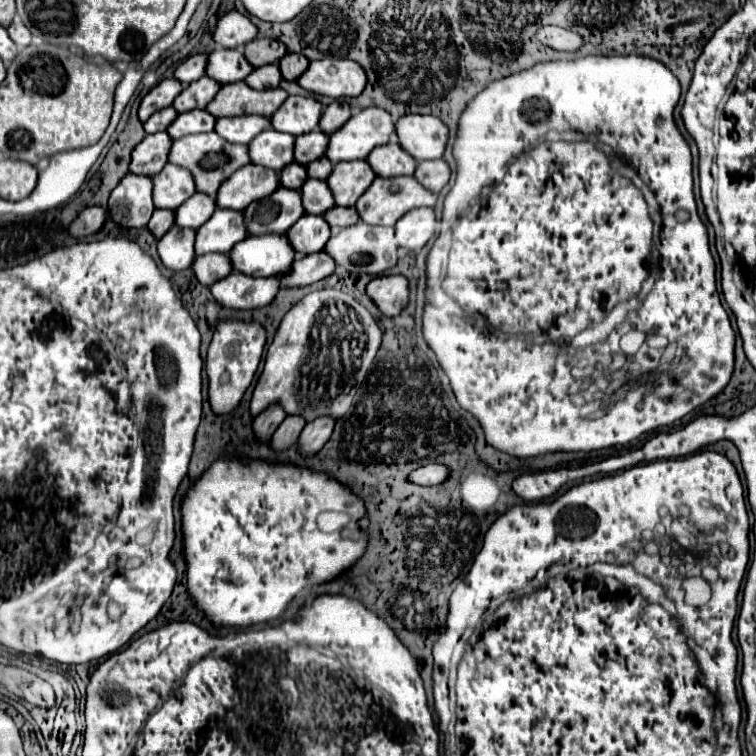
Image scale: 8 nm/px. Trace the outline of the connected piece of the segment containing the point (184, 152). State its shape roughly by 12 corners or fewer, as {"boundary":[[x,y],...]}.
{"boundary":[[213,131],[173,140],[169,162],[193,172],[197,192],[215,198],[249,146]]}

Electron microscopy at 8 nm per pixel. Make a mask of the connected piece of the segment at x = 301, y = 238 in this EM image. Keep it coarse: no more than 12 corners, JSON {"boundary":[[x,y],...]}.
{"boundary":[[305,214],[287,236],[297,252],[325,248],[331,228],[323,216]]}

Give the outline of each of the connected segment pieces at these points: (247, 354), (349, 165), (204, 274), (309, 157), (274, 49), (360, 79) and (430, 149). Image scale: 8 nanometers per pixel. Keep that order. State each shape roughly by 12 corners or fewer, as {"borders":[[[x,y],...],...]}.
{"borders":[[[227,318],[209,344],[209,402],[231,412],[261,362],[265,328]],[[367,160],[335,164],[337,206],[350,207],[375,180]],[[229,254],[197,256],[191,268],[211,286],[233,270]],[[321,130],[299,136],[295,162],[307,166],[325,156],[329,136]],[[271,38],[245,46],[253,68],[279,62],[287,46]],[[313,60],[297,80],[331,98],[359,96],[365,70],[353,60]],[[437,116],[397,120],[415,160],[443,158],[449,128]]]}

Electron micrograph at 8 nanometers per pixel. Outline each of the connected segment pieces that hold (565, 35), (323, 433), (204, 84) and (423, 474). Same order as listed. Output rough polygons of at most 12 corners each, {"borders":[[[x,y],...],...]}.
{"borders":[[[545,26],[537,38],[563,52],[577,52],[583,38],[559,26]],[[319,416],[299,436],[303,452],[319,452],[335,418]],[[203,76],[175,98],[177,112],[205,108],[221,84]],[[427,464],[411,474],[417,484],[441,484],[451,470],[443,464]]]}

